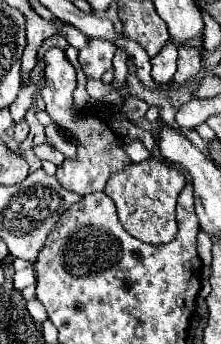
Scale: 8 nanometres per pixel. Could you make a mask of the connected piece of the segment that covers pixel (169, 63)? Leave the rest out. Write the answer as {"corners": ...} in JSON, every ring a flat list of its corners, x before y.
{"corners":[[169,38,165,42,165,46,159,50,159,54,151,58,151,66,153,66,151,76,153,76,153,80,169,82,173,78,173,74,175,74,175,68,177,68,175,60,177,60,177,46]]}

